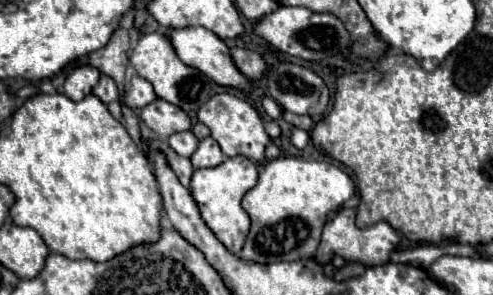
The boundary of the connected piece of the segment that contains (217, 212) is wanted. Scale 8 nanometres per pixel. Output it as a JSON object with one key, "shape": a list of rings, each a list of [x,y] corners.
{"shape":[[[233,156],[221,162],[219,166],[195,170],[191,178],[191,190],[193,190],[191,196],[195,198],[205,224],[219,238],[219,242],[233,254],[241,252],[245,238],[249,234],[251,220],[249,220],[249,214],[243,210],[241,200],[245,192],[249,192],[257,184],[257,178],[259,178],[257,164],[245,156]]]}

